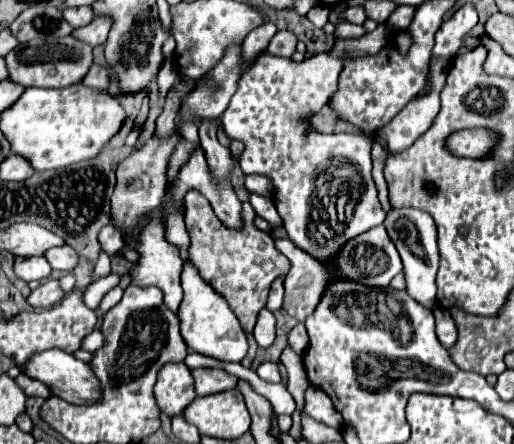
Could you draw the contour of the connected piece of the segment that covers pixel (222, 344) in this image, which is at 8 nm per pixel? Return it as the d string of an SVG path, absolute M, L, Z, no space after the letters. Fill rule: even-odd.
M169 212L169 218L167 218L167 240L171 240L177 248L181 248L181 256L185 260L185 268L183 268L183 274L181 274L181 286L183 286L185 296L183 296L181 306L177 310L177 318L181 322L181 336L183 336L187 348L197 352L197 354L211 356L211 358L223 360L223 362L241 362L243 356L247 354L247 346L249 346L247 344L247 336L241 330L239 320L233 314L233 310L229 308L229 304L225 302L225 298L219 296L209 284L205 284L201 280L201 276L197 274L193 264L189 262L189 256L187 256L189 236L187 236L187 230L185 230L183 216L179 216L181 222L177 222L177 216L179 214Z

